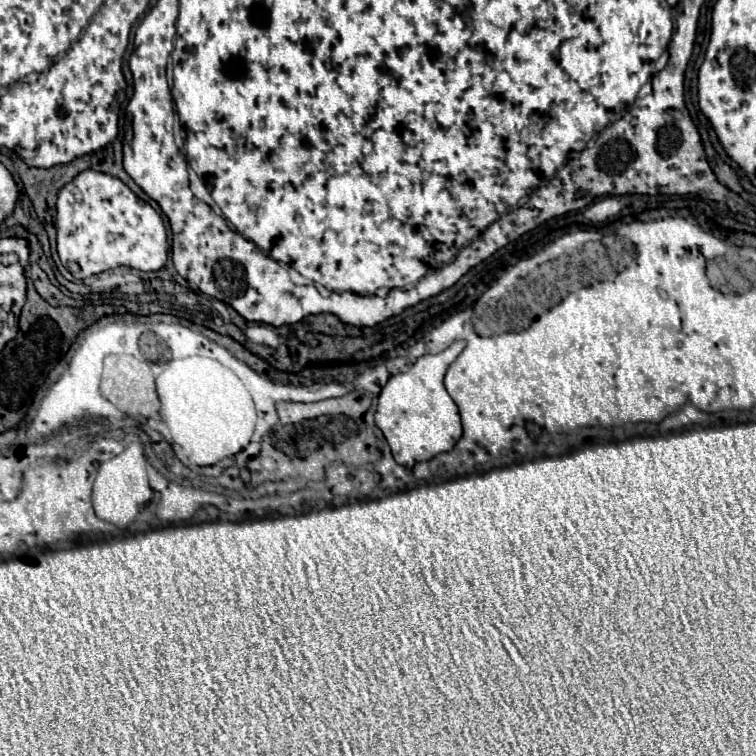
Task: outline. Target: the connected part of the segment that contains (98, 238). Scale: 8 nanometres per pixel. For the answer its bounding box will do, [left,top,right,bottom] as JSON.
[56,169,168,279]

